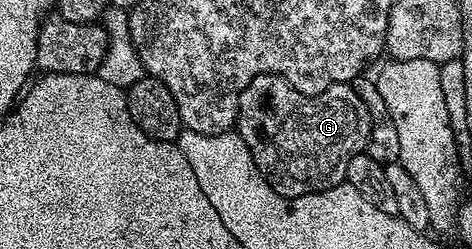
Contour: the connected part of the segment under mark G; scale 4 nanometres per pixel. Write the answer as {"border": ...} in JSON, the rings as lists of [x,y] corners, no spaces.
{"border":[[[263,74],[253,79],[241,92],[235,132],[241,135],[240,143],[251,150],[253,161],[265,181],[280,196],[292,198],[342,185],[346,181],[347,162],[368,149],[369,128],[372,125],[373,119],[367,106],[363,106],[363,98],[359,98],[349,84],[336,84],[318,96],[308,96],[291,87],[282,76]]]}

